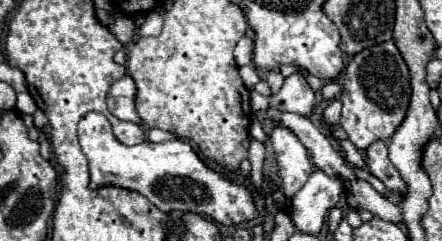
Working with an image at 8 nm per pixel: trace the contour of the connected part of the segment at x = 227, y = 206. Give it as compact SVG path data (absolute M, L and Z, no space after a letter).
M88 113L86 117L82 117L78 123L78 137L90 165L90 189L98 189L104 185L122 187L144 195L164 213L192 211L198 215L208 215L222 225L238 225L258 215L252 193L226 175L208 169L190 147L190 143L182 139L172 139L164 143L142 141L128 147L114 137L112 125L102 113Z

